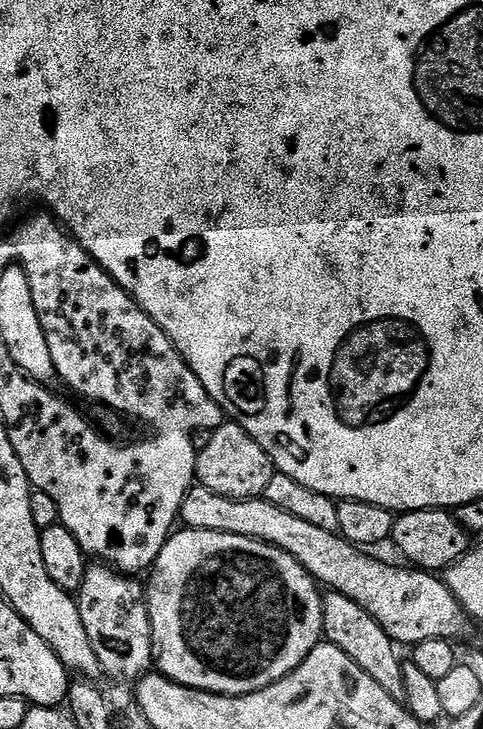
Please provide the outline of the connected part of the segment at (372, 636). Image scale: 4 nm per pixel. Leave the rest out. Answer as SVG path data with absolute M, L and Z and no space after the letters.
M328 590L323 593L322 599L324 601L323 639L327 643L338 646L338 650L342 650L346 658L353 660L362 670L366 670L366 674L370 674L370 678L374 678L374 682L378 682L378 686L386 690L386 694L403 701L406 694L405 661L400 660L399 654L396 653L398 651L396 641L390 638L390 634L386 634L386 630L382 630L382 626L369 612L358 606L358 602L346 598L346 594Z

